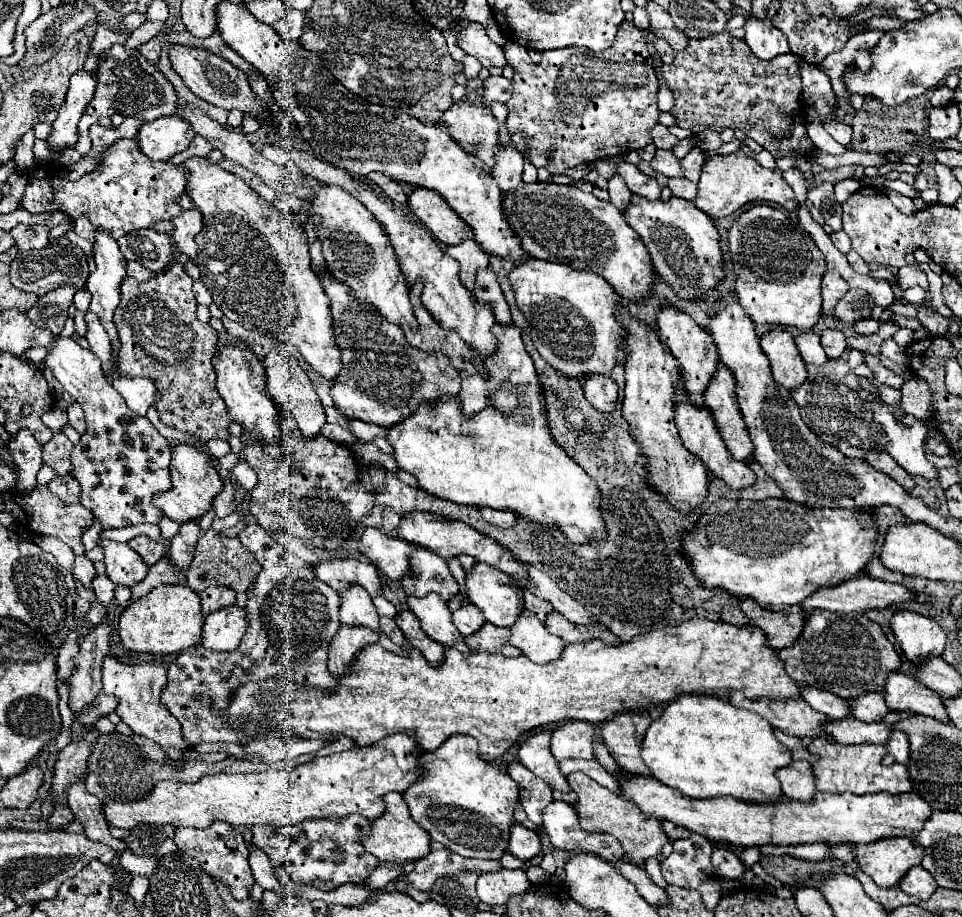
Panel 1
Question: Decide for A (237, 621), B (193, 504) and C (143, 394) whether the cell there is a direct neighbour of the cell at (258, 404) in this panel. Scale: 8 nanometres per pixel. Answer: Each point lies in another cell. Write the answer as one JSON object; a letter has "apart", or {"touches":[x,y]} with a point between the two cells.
{"A":"apart","B":"apart","C":"apart"}

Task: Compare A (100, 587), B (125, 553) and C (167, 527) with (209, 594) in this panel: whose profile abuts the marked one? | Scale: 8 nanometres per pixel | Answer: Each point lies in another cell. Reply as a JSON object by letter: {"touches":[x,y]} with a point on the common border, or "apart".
{"A":"apart","B":"apart","C":"apart"}

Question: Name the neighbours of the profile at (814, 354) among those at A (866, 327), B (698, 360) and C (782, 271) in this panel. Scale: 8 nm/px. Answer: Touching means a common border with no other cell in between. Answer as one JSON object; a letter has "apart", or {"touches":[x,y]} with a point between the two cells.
{"A":"apart","B":"apart","C":{"touches":[804,331]}}

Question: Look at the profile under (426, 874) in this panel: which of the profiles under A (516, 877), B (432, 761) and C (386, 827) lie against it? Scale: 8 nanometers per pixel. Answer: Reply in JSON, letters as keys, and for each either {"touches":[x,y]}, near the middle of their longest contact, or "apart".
{"A":{"touches":[491,872]},"B":{"touches":[470,857]},"C":{"touches":[422,857]}}

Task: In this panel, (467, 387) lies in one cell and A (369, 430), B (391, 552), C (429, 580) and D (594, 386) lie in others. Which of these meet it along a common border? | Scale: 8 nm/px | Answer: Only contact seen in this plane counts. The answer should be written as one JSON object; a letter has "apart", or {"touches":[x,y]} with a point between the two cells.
{"A":"apart","B":"apart","C":"apart","D":"apart"}

